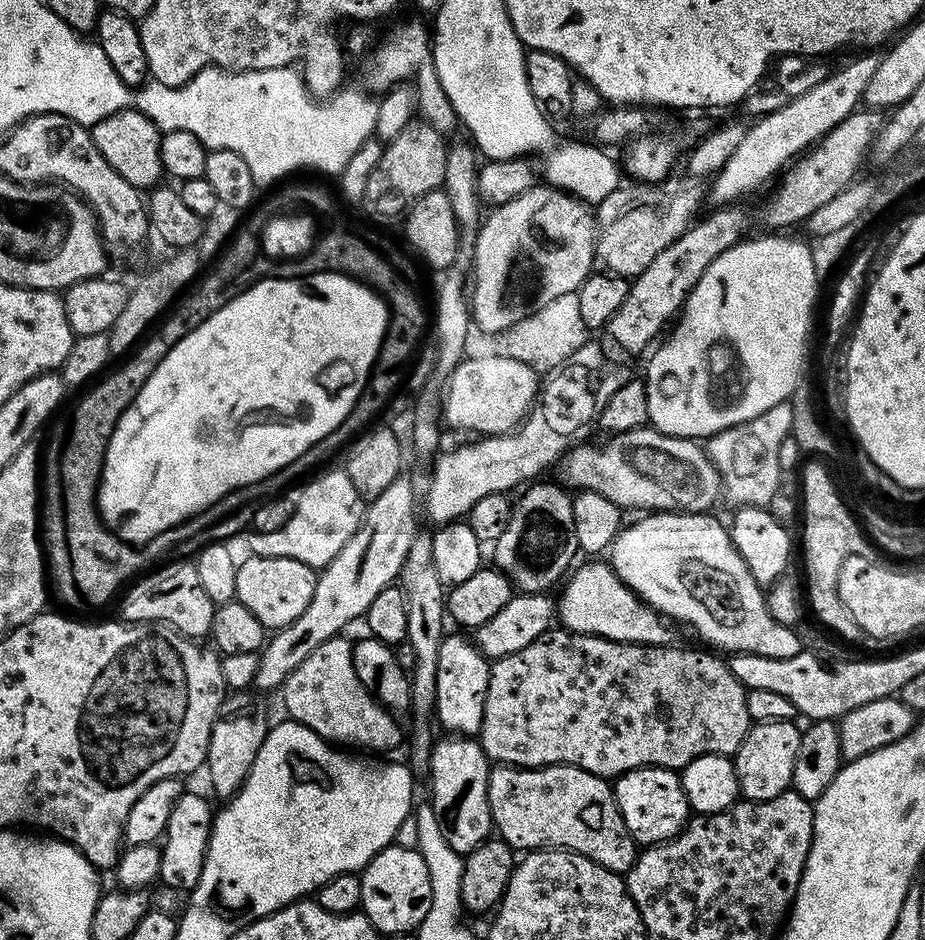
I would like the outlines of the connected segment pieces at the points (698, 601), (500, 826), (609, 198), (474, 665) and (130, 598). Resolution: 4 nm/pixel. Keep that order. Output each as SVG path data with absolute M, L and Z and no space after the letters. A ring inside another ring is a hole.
M656 510L644 514L641 520L632 525L621 527L613 538L610 547L610 563L613 570L634 590L640 599L661 616L677 625L685 624L693 628L713 649L725 648L728 654L745 652L766 658L790 658L801 651L802 644L796 641L793 629L774 622L768 609L765 589L750 574L750 566L738 554L732 541L731 531L708 512L682 512L679 510Z
M551 764L545 768L496 766L488 773L488 797L495 831L499 839L506 841L513 850L565 848L567 852L582 854L606 866L606 870L621 874L626 874L636 865L636 839L630 830L626 830L613 785L603 776L595 776L575 768L573 764Z
M673 174L667 180L658 180L655 184L628 182L606 194L604 201L595 205L596 218L596 258L595 263L603 271L625 278L634 278L677 240L693 223L694 217L701 211L700 203L706 200L706 184L703 179L693 178L687 174Z
M445 635L438 650L438 678L436 679L435 719L452 734L475 737L482 726L486 690L490 682L489 657L485 656L471 639L464 636Z
M184 558L153 567L147 574L141 575L119 597L119 604L121 612L119 615L129 624L145 622L171 624L177 632L188 638L207 637L212 631L213 602L206 594L206 590L202 590L202 581L198 579L195 563Z

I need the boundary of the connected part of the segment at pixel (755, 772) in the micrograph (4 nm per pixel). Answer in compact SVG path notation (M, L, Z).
M762 720L749 727L744 741L736 747L734 763L740 796L746 800L769 800L792 788L801 725L792 720Z

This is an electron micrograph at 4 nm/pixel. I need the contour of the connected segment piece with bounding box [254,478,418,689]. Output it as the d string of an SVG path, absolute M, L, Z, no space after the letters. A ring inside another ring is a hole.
M407 478L395 480L393 484L386 486L386 490L382 490L382 494L378 494L367 505L364 518L360 521L359 530L350 538L350 542L346 542L346 546L342 546L338 555L317 575L314 598L310 598L310 606L306 606L303 614L294 618L294 622L290 622L290 626L279 629L273 635L276 636L273 640L271 637L265 643L259 653L260 665L256 671L255 687L257 689L279 689L285 678L298 665L306 662L306 658L310 658L310 654L314 650L318 650L318 646L322 646L322 642L326 642L332 636L341 635L345 631L344 627L351 620L356 620L359 616L361 619L367 613L370 602L374 602L374 598L378 598L378 594L382 594L382 590L389 587L399 577L402 566L406 562L406 554L410 554L410 542L414 542L417 535L416 492L412 489L412 484Z

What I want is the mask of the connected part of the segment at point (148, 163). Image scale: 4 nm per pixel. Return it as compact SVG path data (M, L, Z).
M135 106L122 108L91 125L90 131L94 146L98 146L102 158L106 158L106 162L110 162L110 166L114 166L114 170L130 182L130 186L151 190L161 183L160 176L165 175L160 148L162 133L144 112L139 112Z

